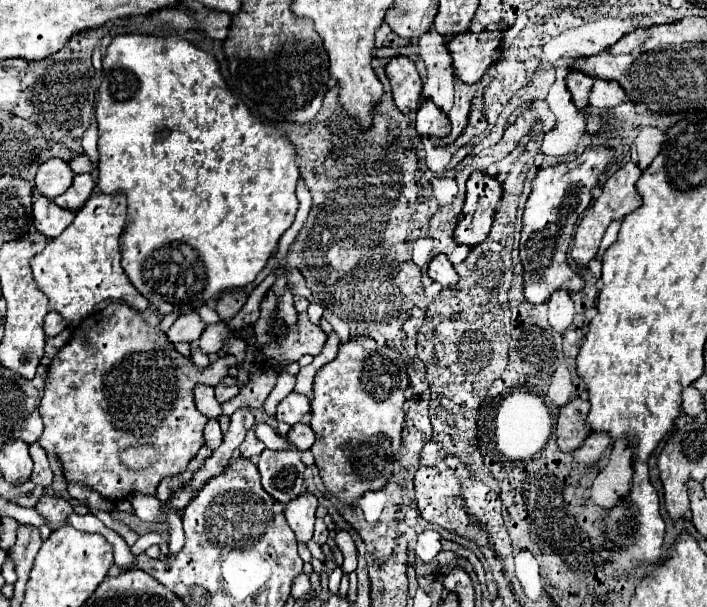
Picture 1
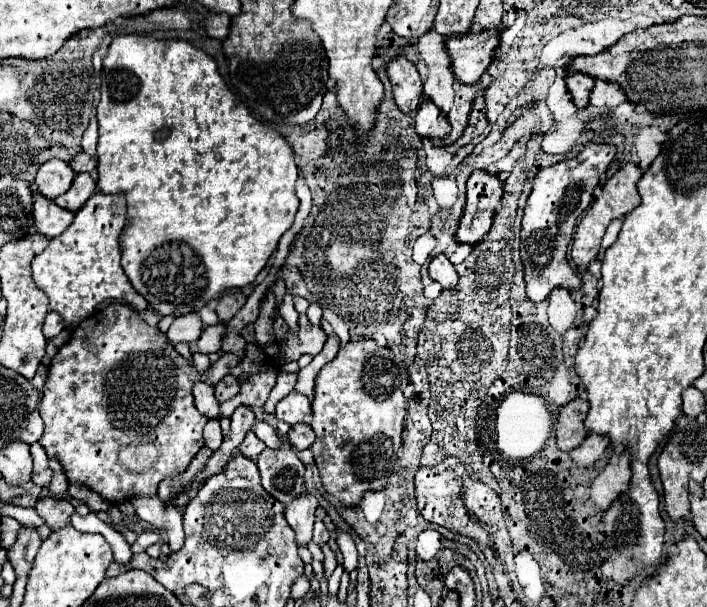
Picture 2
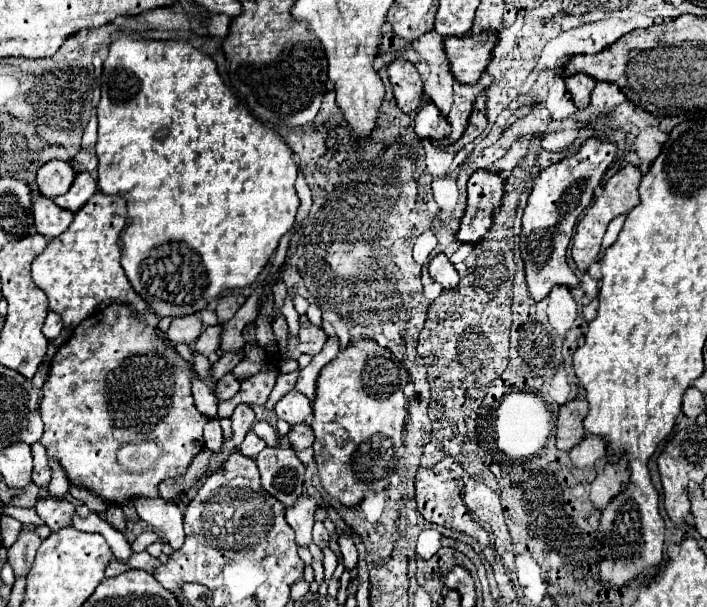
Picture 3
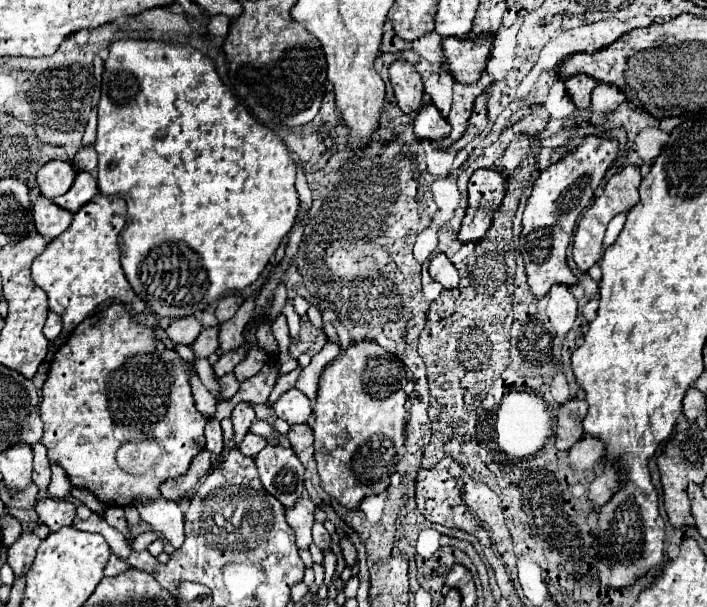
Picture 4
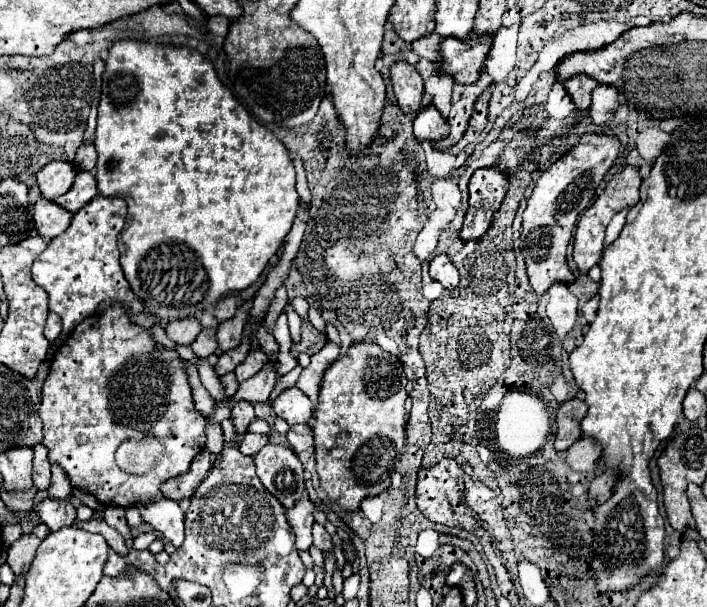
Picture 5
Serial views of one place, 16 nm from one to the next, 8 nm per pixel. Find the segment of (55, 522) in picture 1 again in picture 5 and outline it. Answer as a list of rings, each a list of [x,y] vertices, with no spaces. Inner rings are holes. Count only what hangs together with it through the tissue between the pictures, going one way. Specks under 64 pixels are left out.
[[[44,498],[42,502],[36,504],[34,508],[40,516],[40,520],[52,530],[60,530],[64,526],[72,526],[74,518],[76,518],[76,508],[72,502],[68,500],[52,500],[52,498]]]

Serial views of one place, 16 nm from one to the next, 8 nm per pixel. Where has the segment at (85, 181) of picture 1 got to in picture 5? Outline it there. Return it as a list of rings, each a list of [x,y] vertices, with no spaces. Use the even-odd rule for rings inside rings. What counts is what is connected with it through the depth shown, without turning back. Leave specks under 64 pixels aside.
[[[78,172],[72,188],[70,188],[66,194],[58,196],[54,202],[74,214],[74,212],[78,212],[80,208],[84,208],[96,194],[98,194],[96,178],[94,178],[90,172]]]

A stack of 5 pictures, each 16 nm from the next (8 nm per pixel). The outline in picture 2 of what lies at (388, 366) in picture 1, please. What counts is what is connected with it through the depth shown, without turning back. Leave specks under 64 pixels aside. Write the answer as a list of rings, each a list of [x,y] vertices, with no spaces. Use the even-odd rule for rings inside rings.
[[[370,338],[340,346],[338,356],[318,372],[312,412],[326,412],[326,422],[312,422],[316,434],[312,454],[324,488],[342,504],[354,506],[364,492],[376,492],[388,484],[396,452],[402,446],[406,386],[404,362]]]

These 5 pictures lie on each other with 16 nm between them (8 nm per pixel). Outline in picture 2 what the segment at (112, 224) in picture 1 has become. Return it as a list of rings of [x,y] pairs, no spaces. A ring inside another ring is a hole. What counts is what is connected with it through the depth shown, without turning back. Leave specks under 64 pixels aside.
[[[96,192],[90,196],[84,208],[76,212],[74,222],[64,230],[64,234],[52,238],[44,252],[32,260],[34,282],[48,296],[50,310],[56,310],[68,328],[76,328],[84,318],[92,314],[94,306],[104,300],[122,300],[136,312],[148,308],[148,302],[132,288],[120,266],[118,238],[124,224],[126,198],[122,194],[106,196]]]

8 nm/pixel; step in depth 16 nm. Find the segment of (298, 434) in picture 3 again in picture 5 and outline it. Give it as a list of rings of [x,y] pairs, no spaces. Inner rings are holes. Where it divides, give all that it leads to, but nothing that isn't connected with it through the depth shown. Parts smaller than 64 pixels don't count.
[[[298,424],[298,426],[290,426],[288,434],[286,434],[292,450],[296,454],[300,454],[302,450],[310,448],[314,444],[314,436],[312,436],[312,428],[308,424]]]

